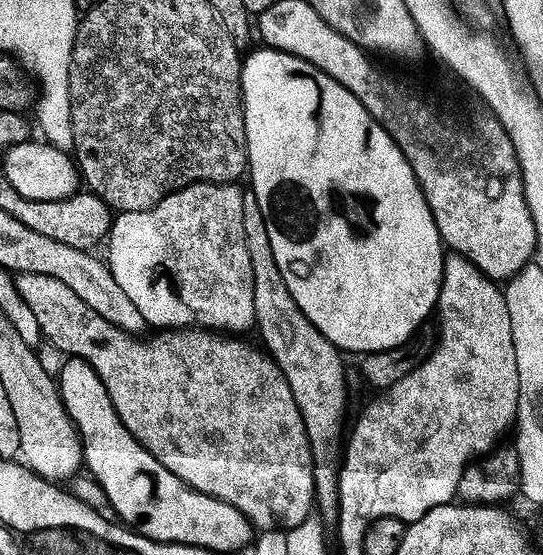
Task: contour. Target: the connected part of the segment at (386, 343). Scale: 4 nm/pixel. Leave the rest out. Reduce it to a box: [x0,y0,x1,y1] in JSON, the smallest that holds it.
[242,45,444,353]

